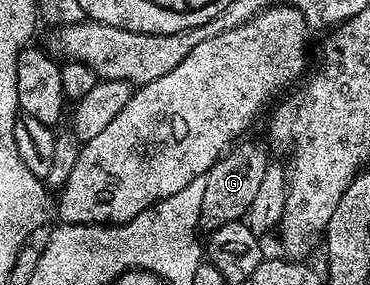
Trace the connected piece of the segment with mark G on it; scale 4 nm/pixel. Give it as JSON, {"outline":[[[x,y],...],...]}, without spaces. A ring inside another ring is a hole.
{"outline":[[[246,140],[236,143],[207,171],[199,227],[208,233],[216,232],[221,226],[234,220],[243,220],[249,210],[249,202],[253,202],[253,197],[261,187],[261,178],[265,178],[269,163],[267,152],[261,145]]]}

